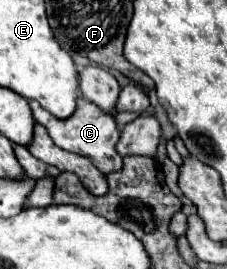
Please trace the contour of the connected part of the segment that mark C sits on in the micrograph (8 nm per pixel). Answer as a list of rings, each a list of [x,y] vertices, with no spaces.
[[[78,96],[76,100],[76,110],[72,112],[72,116],[68,116],[66,120],[62,118],[56,118],[54,114],[46,112],[36,100],[28,100],[30,108],[32,108],[32,114],[34,114],[34,120],[38,124],[42,124],[48,134],[52,136],[54,144],[68,150],[68,152],[74,152],[74,154],[82,154],[86,158],[90,158],[90,162],[102,172],[102,174],[110,174],[110,172],[118,172],[122,168],[122,158],[120,154],[116,152],[116,142],[120,138],[120,132],[118,132],[118,126],[114,122],[114,116],[102,112],[102,108],[98,108],[96,104],[90,104],[88,100],[84,100],[82,96]]]

